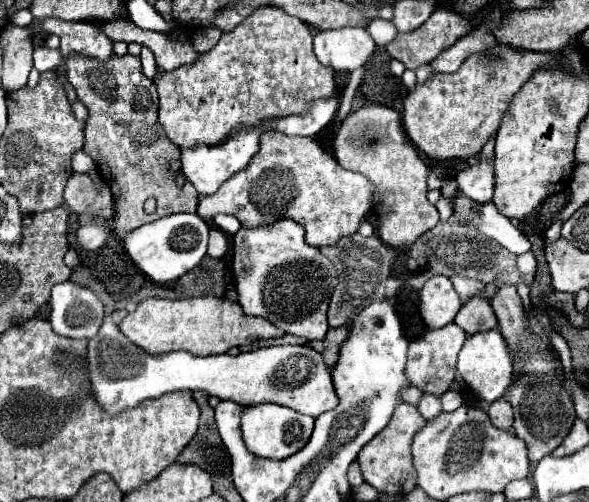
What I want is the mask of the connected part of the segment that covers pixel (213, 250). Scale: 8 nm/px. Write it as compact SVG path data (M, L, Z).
M217 227L210 229L207 255L219 259L227 253L227 249L229 249L229 237L225 235L225 232Z

